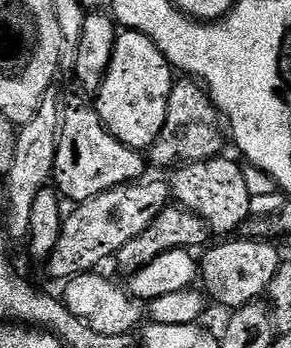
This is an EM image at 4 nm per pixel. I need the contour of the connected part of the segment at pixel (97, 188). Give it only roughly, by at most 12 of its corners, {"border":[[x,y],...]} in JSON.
{"border":[[92,105],[64,109],[52,173],[85,203],[146,175]]}

